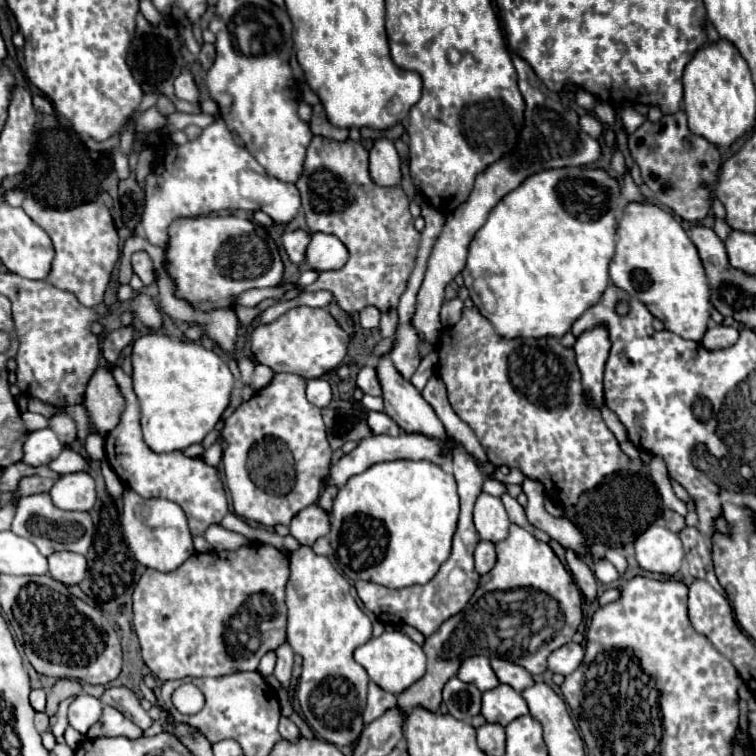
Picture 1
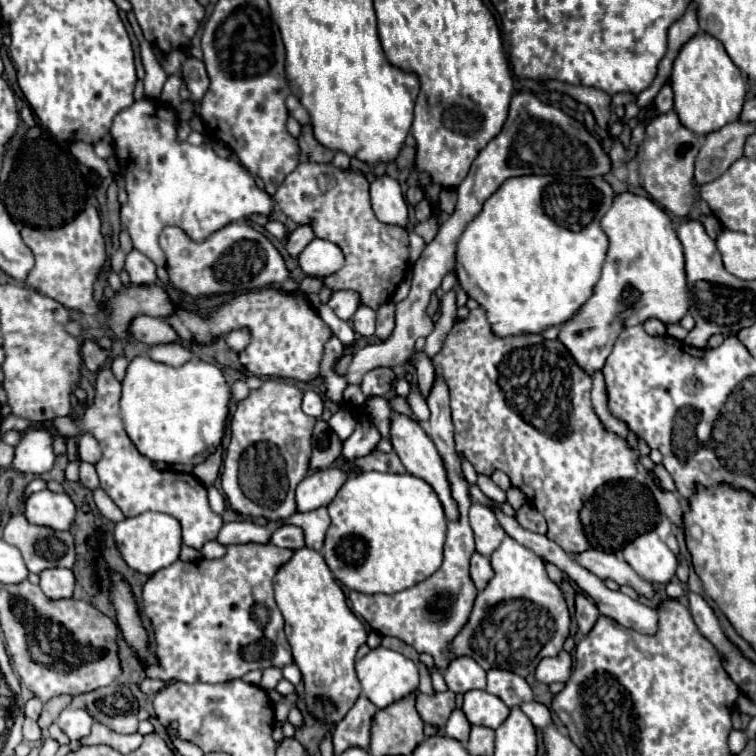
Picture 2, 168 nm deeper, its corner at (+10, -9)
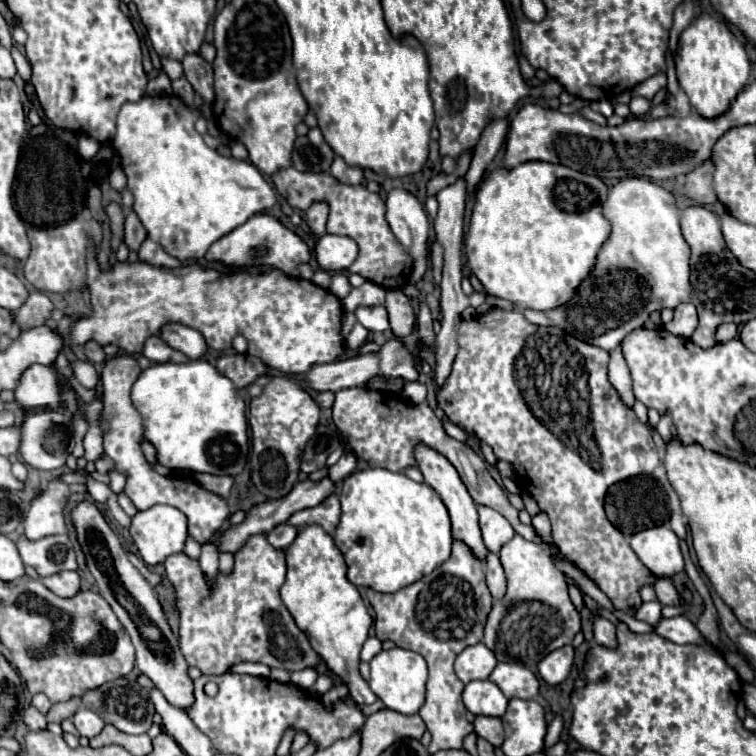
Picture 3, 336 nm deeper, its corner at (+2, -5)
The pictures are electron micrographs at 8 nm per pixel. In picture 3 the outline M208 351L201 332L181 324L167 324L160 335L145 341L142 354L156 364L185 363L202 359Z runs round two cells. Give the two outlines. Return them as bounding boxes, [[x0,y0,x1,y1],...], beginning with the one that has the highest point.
[[160,324,209,361],[142,335,189,364]]

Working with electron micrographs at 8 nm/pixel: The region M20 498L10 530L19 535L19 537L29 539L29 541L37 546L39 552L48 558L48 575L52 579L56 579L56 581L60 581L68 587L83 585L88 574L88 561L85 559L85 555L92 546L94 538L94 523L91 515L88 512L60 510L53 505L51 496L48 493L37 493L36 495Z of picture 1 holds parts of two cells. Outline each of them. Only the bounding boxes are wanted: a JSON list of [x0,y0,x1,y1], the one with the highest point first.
[[10,493,94,558],[48,551,88,586]]

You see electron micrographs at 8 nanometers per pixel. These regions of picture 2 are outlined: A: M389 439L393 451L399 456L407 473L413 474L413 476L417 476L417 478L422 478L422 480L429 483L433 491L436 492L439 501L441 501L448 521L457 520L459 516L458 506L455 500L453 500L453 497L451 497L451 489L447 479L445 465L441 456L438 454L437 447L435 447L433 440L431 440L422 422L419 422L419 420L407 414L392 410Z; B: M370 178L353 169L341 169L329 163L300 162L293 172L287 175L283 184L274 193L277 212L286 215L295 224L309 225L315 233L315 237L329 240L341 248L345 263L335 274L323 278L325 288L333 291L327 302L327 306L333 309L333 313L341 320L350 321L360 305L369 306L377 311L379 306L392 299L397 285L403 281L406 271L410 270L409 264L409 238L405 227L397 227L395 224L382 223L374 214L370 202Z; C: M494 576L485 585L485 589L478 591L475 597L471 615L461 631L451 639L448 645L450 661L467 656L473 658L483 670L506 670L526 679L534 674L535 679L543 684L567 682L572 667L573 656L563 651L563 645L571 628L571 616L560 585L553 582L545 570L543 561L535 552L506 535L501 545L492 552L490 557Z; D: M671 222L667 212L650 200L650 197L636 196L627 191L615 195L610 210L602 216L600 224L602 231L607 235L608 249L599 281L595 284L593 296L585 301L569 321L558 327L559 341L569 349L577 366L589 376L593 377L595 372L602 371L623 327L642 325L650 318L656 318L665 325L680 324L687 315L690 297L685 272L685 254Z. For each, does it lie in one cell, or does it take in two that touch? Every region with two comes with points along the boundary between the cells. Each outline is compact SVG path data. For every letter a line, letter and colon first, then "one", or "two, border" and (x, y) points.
A: one
B: two, border (333, 292), (338, 289), (352, 289), (358, 294), (361, 304)
C: two, border (562, 651), (545, 657), (536, 666), (534, 673)
D: one

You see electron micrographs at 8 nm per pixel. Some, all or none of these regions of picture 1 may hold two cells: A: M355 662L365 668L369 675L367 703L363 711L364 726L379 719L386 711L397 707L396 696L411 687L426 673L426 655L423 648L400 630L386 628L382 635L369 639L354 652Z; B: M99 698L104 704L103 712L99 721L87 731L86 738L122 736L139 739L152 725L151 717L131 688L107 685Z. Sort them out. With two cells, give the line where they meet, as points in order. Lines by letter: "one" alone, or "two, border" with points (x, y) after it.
A: two, border (370, 682), (375, 682), (384, 690), (396, 695)
B: two, border (104, 706), (114, 706), (144, 729)

